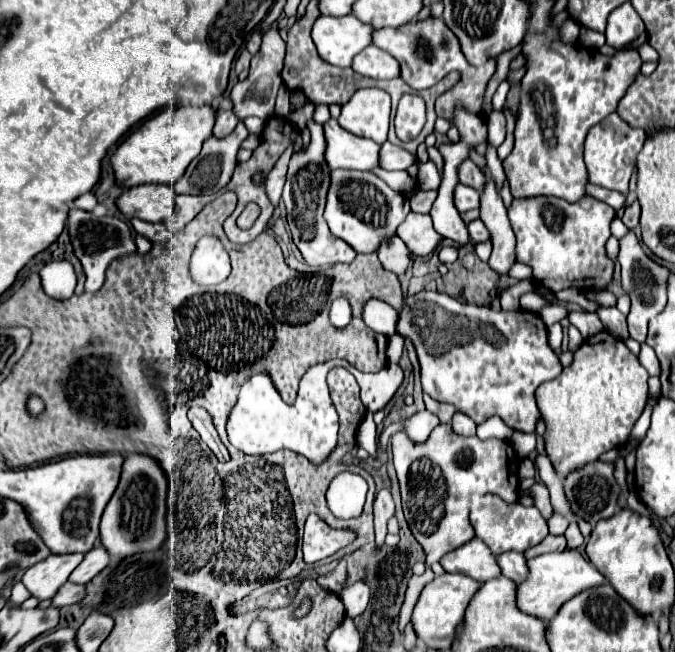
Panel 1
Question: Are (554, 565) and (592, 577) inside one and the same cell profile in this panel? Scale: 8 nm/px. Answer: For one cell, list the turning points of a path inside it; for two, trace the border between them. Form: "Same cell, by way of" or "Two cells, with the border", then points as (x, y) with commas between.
Same cell, by way of (561, 575)

